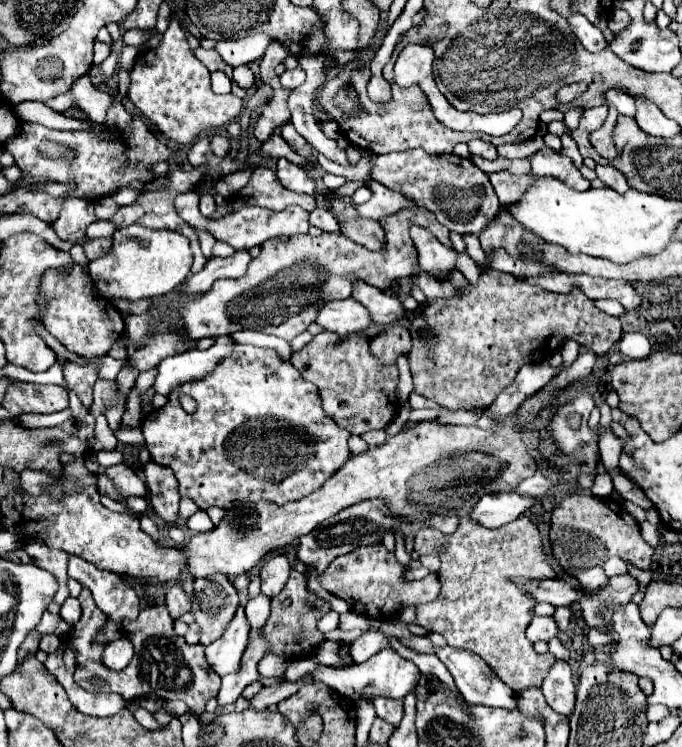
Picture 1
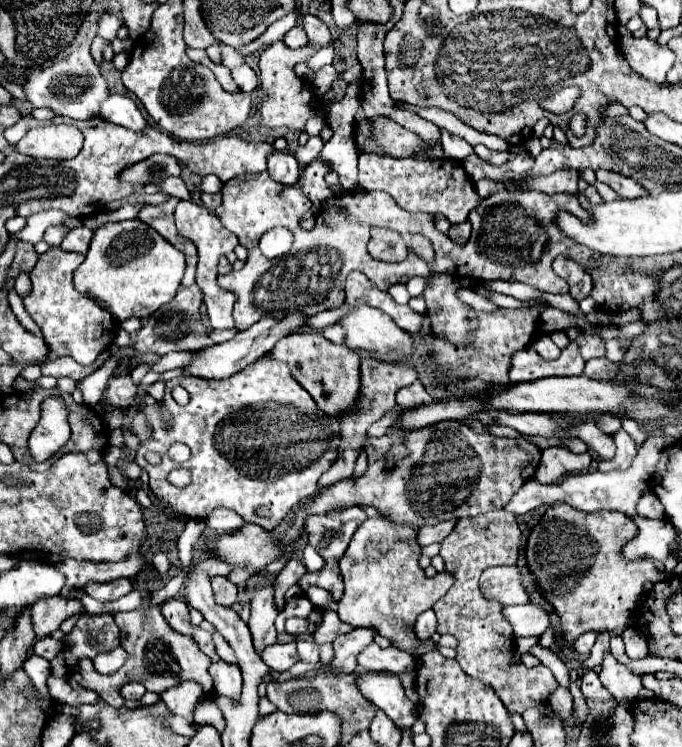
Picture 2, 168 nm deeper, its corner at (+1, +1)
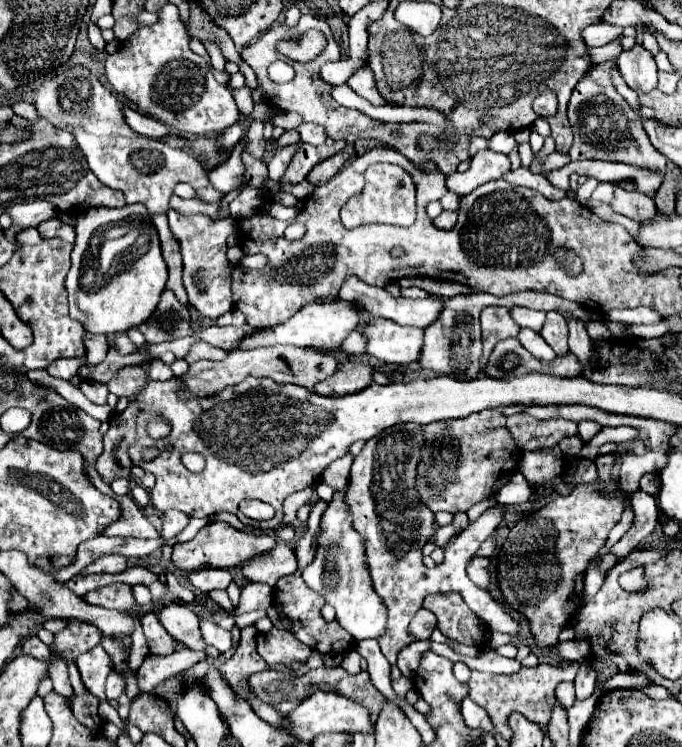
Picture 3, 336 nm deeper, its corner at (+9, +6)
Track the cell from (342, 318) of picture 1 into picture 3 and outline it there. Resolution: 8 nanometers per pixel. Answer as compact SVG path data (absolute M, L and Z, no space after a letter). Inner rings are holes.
M376 318L362 332L368 340L366 352L390 364L416 362L424 346L424 328L400 326L386 318Z

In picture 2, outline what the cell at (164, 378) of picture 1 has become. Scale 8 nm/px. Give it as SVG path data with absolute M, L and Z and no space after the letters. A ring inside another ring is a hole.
M300 313L286 315L282 319L274 319L274 317L260 319L256 325L252 325L246 331L236 333L236 337L230 339L230 341L226 341L226 343L218 343L218 345L212 345L212 347L194 351L192 361L186 367L182 367L182 369L188 375L200 377L200 379L226 379L226 377L238 373L238 371L242 371L242 367L248 367L250 363L254 363L264 353L272 351L272 347L278 343L278 339L282 339L286 333L290 333L294 329L300 329L304 325L306 325L306 317L300 315Z

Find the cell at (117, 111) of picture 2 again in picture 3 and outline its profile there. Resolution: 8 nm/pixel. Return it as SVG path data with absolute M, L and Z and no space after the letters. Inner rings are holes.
M124 106L124 114L126 114L126 122L128 122L138 134L144 134L144 136L156 138L156 140L166 138L166 136L172 134L172 130L170 130L164 122L160 122L160 120L156 120L156 118L152 118L152 116L140 114L140 112L136 112L136 110L130 110L128 106Z

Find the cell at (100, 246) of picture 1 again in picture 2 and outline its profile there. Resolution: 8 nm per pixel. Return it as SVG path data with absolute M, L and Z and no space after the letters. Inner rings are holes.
M84 225L76 227L64 241L62 241L62 249L64 251L74 251L74 253L80 253L80 255L86 255L88 247L90 247L90 241L92 241L92 231Z

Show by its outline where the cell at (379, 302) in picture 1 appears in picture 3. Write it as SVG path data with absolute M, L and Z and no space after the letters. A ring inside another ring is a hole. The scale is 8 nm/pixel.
M350 276L346 278L346 282L342 284L340 288L340 300L348 300L348 302L356 302L362 310L370 312L372 316L378 316L378 318L388 318L388 320L394 320L402 326L418 326L418 328L428 328L432 322L438 320L444 304L442 304L442 298L438 296L428 296L424 300L410 300L410 298L392 298L384 288L376 288L376 286L368 286L368 284L362 284L358 278Z

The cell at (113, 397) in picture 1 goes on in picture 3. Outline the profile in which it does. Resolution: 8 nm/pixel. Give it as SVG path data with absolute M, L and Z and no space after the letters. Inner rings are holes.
M124 366L108 382L108 390L116 396L134 398L146 386L146 382L148 382L148 374L142 366Z

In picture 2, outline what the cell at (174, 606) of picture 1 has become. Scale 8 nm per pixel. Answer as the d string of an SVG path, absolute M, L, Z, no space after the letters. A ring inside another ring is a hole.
M168 599L166 603L162 603L162 615L170 623L170 627L176 629L178 633L184 633L184 635L192 635L192 625L188 621L190 619L188 611L190 609L182 599Z

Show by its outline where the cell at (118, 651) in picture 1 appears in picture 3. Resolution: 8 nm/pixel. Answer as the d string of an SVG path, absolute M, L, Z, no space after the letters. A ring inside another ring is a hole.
M94 646L86 654L78 656L76 666L78 666L78 672L80 672L82 682L88 688L88 692L92 692L102 702L108 700L106 694L104 694L104 684L106 684L108 674L112 672L112 660L104 652L104 648Z

